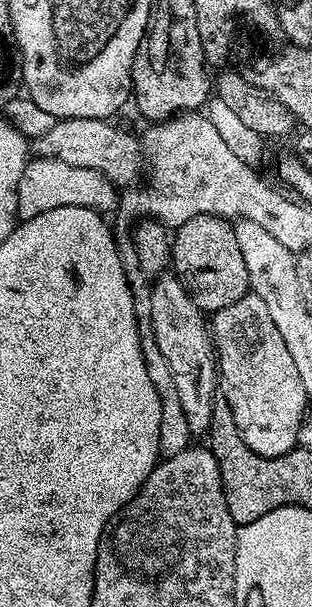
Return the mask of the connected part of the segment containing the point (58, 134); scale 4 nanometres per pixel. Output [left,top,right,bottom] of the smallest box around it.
[31,118,143,190]

